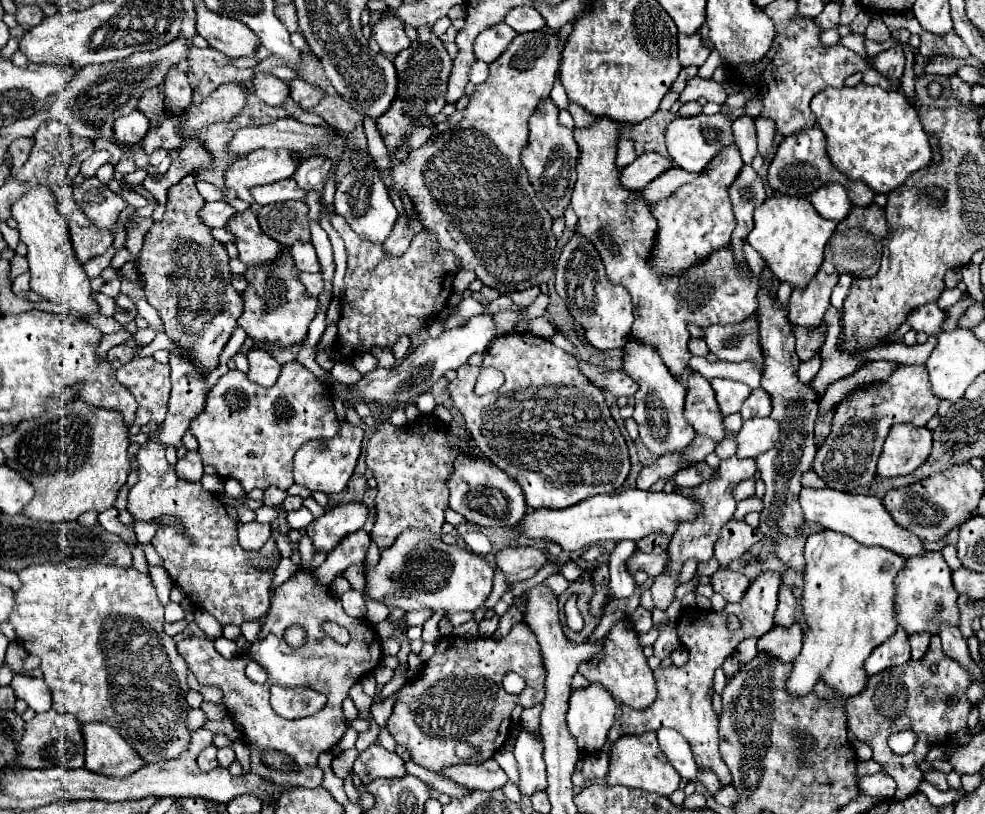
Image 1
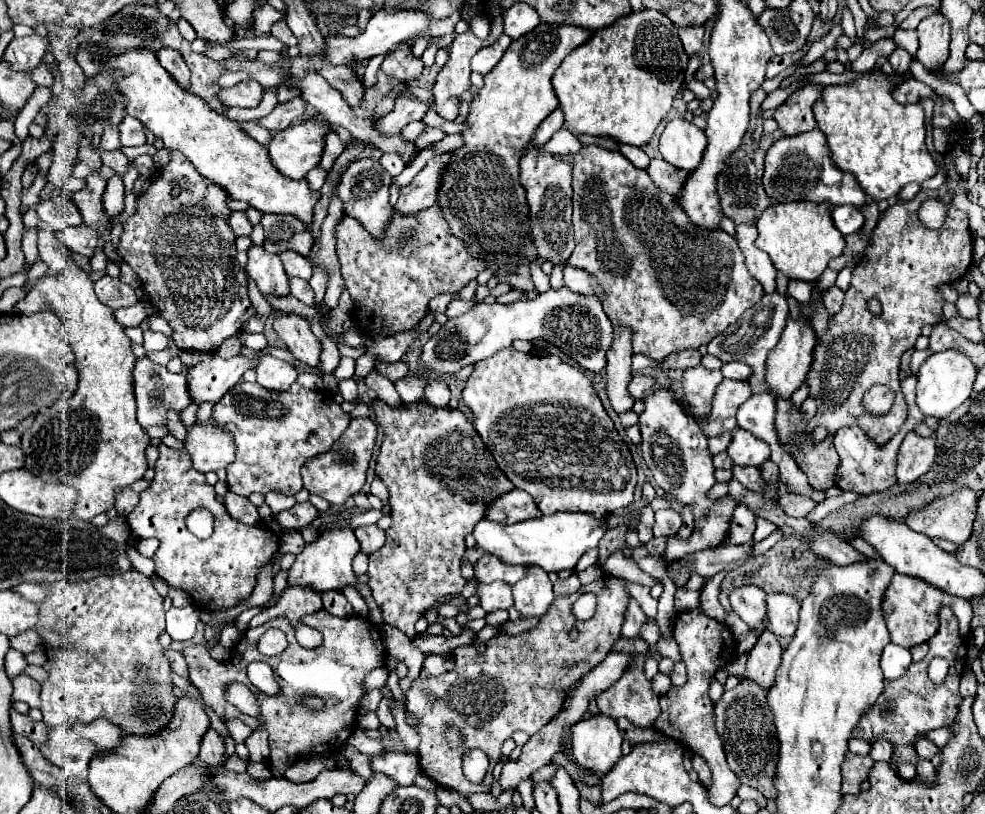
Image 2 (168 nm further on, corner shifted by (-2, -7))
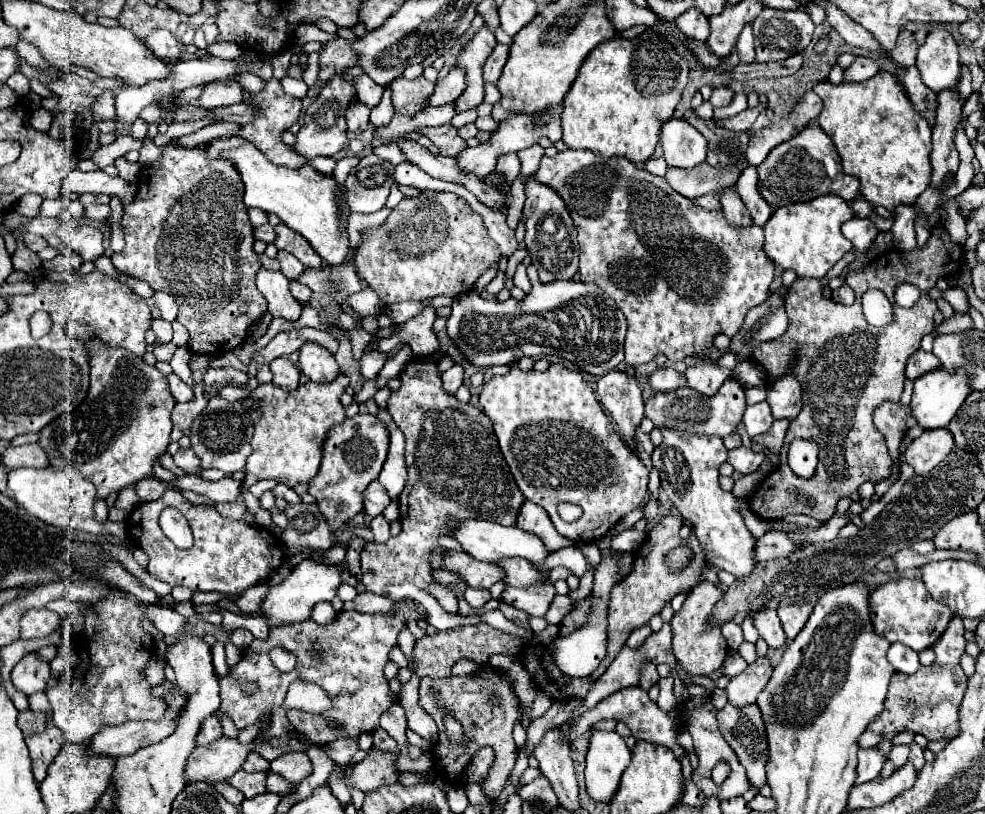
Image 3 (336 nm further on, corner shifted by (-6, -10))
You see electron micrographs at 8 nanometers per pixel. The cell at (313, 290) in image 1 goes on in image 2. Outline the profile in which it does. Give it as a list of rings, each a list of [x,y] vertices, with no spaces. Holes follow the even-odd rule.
[[[290,279],[290,295],[304,305],[314,305],[314,291],[304,279]]]

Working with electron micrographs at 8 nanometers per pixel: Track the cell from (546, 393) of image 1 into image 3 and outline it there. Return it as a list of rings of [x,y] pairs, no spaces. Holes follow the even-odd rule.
[[[516,362],[508,366],[510,372],[506,376],[492,376],[492,380],[484,384],[480,392],[480,408],[494,426],[494,434],[510,466],[510,472],[514,474],[514,480],[526,500],[540,504],[548,512],[558,534],[574,542],[596,542],[598,538],[606,536],[620,518],[640,506],[646,496],[648,468],[628,446],[624,446],[610,418],[596,400],[594,390],[580,372],[566,370],[560,364],[552,364],[544,372],[524,372]],[[562,502],[580,506],[582,516],[576,522],[564,522],[558,516],[558,504]]]

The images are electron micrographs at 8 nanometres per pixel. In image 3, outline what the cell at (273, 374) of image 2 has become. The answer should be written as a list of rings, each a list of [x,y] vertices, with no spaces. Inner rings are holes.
[[[276,358],[270,362],[270,370],[272,370],[272,382],[276,386],[280,386],[282,390],[288,390],[292,392],[298,384],[298,378],[300,378],[300,370],[288,360],[288,358]]]

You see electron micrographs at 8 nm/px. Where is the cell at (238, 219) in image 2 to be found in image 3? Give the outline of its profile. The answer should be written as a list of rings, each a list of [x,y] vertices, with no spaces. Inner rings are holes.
[[[262,224],[258,228],[254,228],[254,238],[262,240],[262,242],[272,242],[274,240],[274,228],[270,224]]]

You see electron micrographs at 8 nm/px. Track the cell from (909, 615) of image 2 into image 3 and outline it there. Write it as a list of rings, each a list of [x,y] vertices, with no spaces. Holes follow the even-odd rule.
[[[898,578],[878,586],[870,594],[870,616],[878,634],[886,636],[890,642],[900,642],[916,652],[922,652],[934,646],[934,642],[946,630],[950,618],[954,618],[954,612],[946,604],[936,602],[920,580]]]

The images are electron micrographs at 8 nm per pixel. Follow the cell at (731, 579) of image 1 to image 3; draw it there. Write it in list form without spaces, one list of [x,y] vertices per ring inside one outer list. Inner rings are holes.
[[[760,610],[760,612],[750,614],[750,618],[752,618],[754,628],[758,630],[760,638],[764,638],[770,648],[780,648],[786,642],[786,636],[784,636],[776,610]]]

